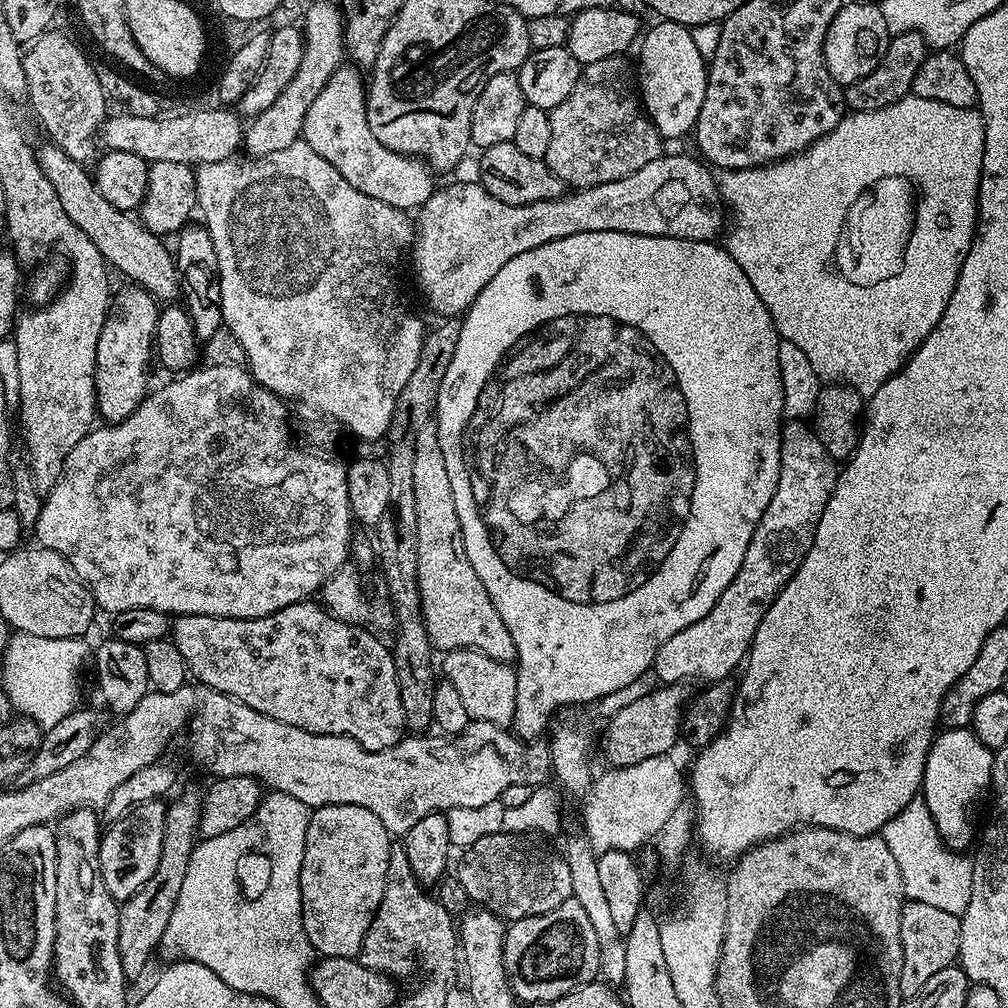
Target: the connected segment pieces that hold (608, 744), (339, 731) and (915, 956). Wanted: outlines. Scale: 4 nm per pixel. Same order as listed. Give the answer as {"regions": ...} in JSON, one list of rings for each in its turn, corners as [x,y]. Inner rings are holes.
{"regions":[[[[666,684],[646,694],[646,698],[638,698],[638,702],[630,702],[630,706],[615,709],[604,728],[605,765],[625,768],[646,762],[646,758],[668,756],[682,736],[681,720],[690,699],[686,689],[684,684]]],[[[301,602],[253,620],[198,614],[177,616],[170,624],[170,638],[182,653],[195,683],[235,696],[238,702],[250,706],[250,710],[278,718],[278,722],[298,726],[314,734],[349,736],[366,750],[377,752],[397,744],[405,735],[406,725],[389,645],[383,644],[368,630],[331,616],[323,603]]],[[[908,900],[902,906],[902,970],[900,971],[900,994],[907,998],[918,994],[938,970],[953,967],[960,958],[960,917],[937,910],[927,902]]]]}

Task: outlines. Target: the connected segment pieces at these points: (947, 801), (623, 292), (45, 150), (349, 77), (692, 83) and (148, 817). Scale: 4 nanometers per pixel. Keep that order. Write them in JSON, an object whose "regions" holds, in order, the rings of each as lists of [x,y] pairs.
{"regions":[[[[971,727],[967,728],[944,728],[943,731],[937,735],[936,739],[932,741],[930,750],[928,751],[928,757],[926,758],[926,770],[924,771],[924,783],[922,785],[922,799],[926,807],[930,810],[930,814],[934,818],[934,826],[938,830],[938,834],[943,838],[944,843],[953,850],[968,850],[971,849],[974,844],[974,836],[972,840],[972,823],[976,820],[976,815],[980,812],[980,803],[985,803],[986,797],[989,795],[992,787],[992,762],[994,759],[993,749],[986,747],[974,733],[972,733]]],[[[594,230],[586,234],[570,234],[570,238],[558,238],[554,242],[546,242],[546,246],[534,246],[534,250],[526,250],[526,254],[518,254],[518,258],[510,258],[484,289],[478,294],[476,301],[468,311],[463,313],[458,334],[458,350],[454,350],[454,359],[442,378],[442,390],[438,390],[438,402],[434,423],[438,430],[438,442],[442,442],[442,454],[446,458],[446,471],[450,474],[450,490],[454,494],[454,510],[458,510],[458,522],[462,526],[462,538],[466,546],[466,558],[470,558],[470,566],[474,566],[474,574],[482,578],[482,586],[486,586],[486,594],[490,594],[490,602],[494,602],[494,610],[498,610],[502,622],[506,622],[506,630],[510,630],[510,638],[514,638],[516,658],[516,697],[514,698],[514,718],[511,731],[525,742],[536,742],[545,735],[550,721],[562,706],[584,706],[591,700],[611,698],[622,686],[630,686],[638,674],[649,671],[656,663],[656,652],[669,638],[674,638],[678,630],[686,630],[686,626],[694,626],[698,618],[706,618],[710,610],[722,598],[722,590],[734,582],[738,570],[742,566],[742,558],[746,558],[746,546],[750,546],[750,538],[762,518],[766,514],[766,506],[770,506],[770,498],[774,498],[774,490],[778,486],[780,473],[780,434],[782,417],[784,416],[784,399],[782,398],[782,378],[778,370],[778,346],[780,336],[776,332],[774,322],[762,302],[758,298],[758,290],[750,286],[750,278],[742,274],[742,266],[734,262],[727,248],[710,240],[679,240],[665,236],[643,236],[642,234],[626,234],[614,230]]],[[[44,142],[44,145],[39,145],[38,155],[42,174],[50,178],[50,186],[54,186],[54,194],[58,194],[58,202],[62,202],[66,218],[70,218],[70,222],[74,222],[74,226],[78,226],[78,230],[82,230],[86,238],[98,246],[104,263],[129,276],[133,285],[144,288],[157,301],[179,301],[180,272],[176,269],[173,249],[169,245],[167,248],[165,241],[144,227],[135,215],[118,210],[118,206],[110,206],[110,202],[102,198],[93,175],[85,165],[74,162],[70,154],[62,151],[57,144]]],[[[341,66],[330,82],[322,86],[318,98],[314,98],[306,113],[302,139],[314,154],[326,158],[326,162],[330,162],[330,166],[334,166],[354,190],[362,190],[362,194],[370,194],[370,198],[378,198],[378,202],[386,202],[386,206],[419,209],[432,197],[433,173],[423,160],[398,154],[374,138],[366,118],[366,80],[355,71],[359,72],[355,67]]],[[[666,19],[656,23],[660,24],[654,25],[649,32],[647,29],[638,44],[638,95],[654,127],[665,141],[672,142],[687,132],[689,135],[696,127],[698,110],[702,110],[702,98],[706,98],[708,64],[706,58],[698,54],[698,46],[694,46],[689,25]]],[[[147,800],[130,810],[120,820],[113,820],[103,829],[100,838],[100,873],[106,890],[117,902],[129,900],[154,874],[158,858],[162,858],[162,838],[168,813],[165,801]]]]}

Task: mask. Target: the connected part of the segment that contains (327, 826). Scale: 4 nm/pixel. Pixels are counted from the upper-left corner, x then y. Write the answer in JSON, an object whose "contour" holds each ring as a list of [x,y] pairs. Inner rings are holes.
{"contour":[[[331,804],[330,806],[322,806],[321,808],[315,809],[315,811],[309,815],[308,829],[306,830],[306,846],[302,854],[302,870],[300,871],[300,901],[302,902],[302,910],[300,913],[302,914],[302,926],[306,930],[306,938],[310,938],[313,949],[315,949],[321,957],[359,957],[360,947],[366,938],[366,930],[370,926],[370,922],[382,902],[382,894],[384,893],[384,885],[386,884],[386,870],[390,862],[390,850],[392,846],[393,841],[390,839],[390,833],[386,830],[386,826],[382,826],[382,822],[378,822],[377,816],[370,814],[370,810],[366,810],[362,806]]]}

